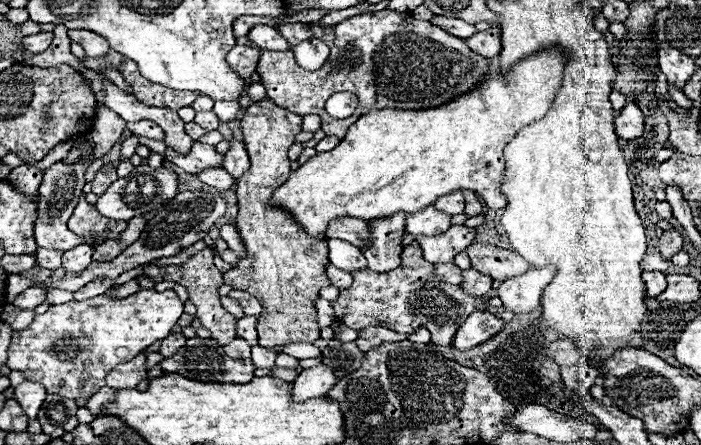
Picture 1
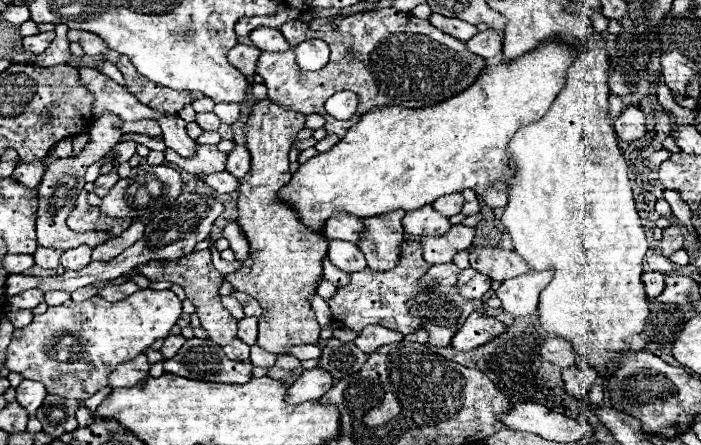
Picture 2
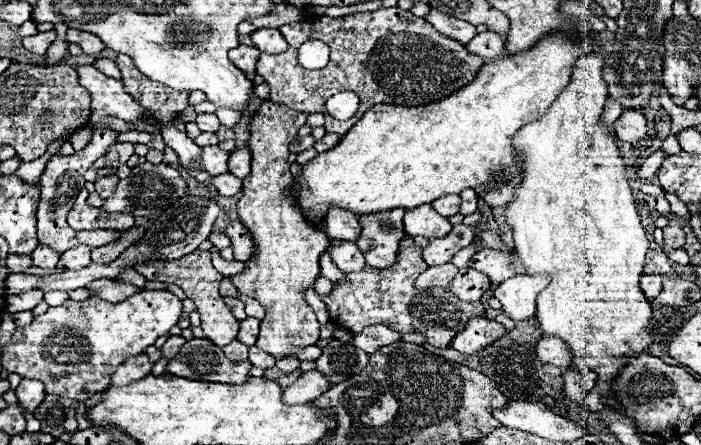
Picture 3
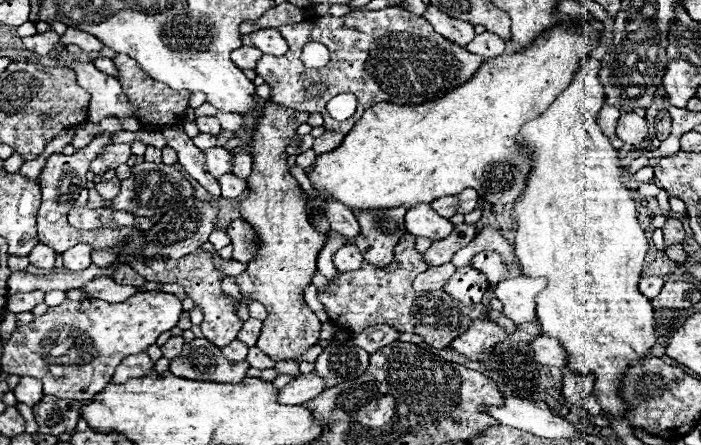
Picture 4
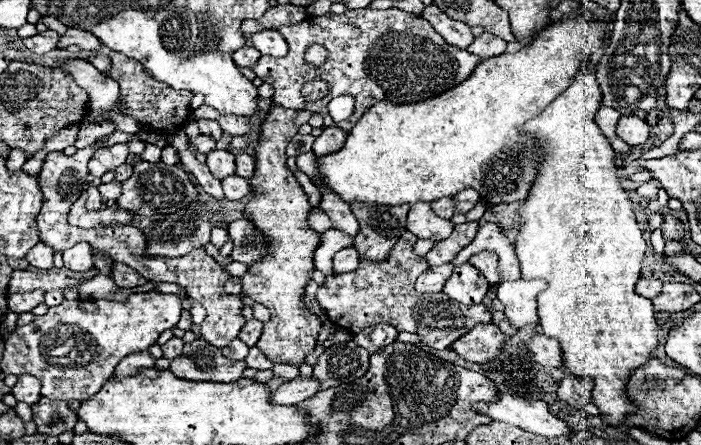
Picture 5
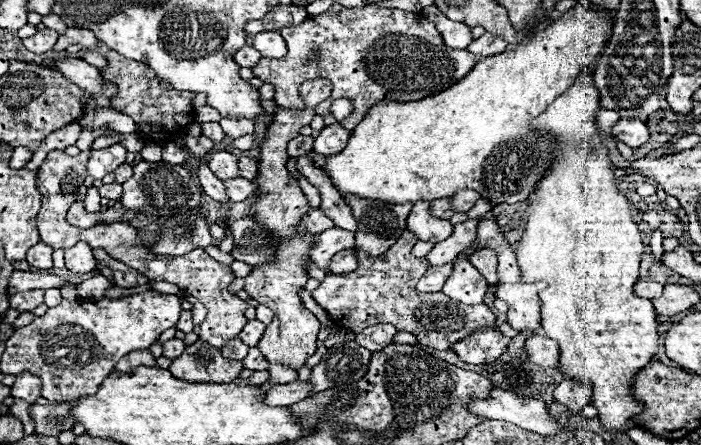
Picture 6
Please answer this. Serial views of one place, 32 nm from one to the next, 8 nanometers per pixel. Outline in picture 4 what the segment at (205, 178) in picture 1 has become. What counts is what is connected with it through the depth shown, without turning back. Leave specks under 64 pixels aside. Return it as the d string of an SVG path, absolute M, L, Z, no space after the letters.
M226 174L224 178L218 178L220 182L220 188L222 188L222 198L240 198L244 192L246 192L246 180L244 178L238 178L234 174Z

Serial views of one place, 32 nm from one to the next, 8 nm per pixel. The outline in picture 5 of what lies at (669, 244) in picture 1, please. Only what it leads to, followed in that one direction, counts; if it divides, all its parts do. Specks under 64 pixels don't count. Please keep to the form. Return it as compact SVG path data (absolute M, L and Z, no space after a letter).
M662 214L662 220L664 222L662 222L660 230L664 234L664 240L682 240L684 224L678 218L674 218L672 214Z

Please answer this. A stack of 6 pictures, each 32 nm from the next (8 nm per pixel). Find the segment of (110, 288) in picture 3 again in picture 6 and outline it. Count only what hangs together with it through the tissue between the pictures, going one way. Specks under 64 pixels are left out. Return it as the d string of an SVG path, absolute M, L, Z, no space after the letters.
M94 276L94 278L78 284L76 286L76 294L80 298L96 298L96 300L100 300L100 298L104 298L104 292L108 288L112 288L112 284L108 282L106 276Z

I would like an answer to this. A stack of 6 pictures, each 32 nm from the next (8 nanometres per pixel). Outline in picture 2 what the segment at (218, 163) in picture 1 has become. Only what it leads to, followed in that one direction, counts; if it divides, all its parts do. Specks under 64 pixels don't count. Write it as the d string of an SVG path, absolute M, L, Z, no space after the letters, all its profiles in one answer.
M198 146L196 156L190 160L178 158L178 154L174 154L174 150L166 150L164 162L176 164L190 174L216 174L216 172L226 170L226 154L220 152L216 146Z

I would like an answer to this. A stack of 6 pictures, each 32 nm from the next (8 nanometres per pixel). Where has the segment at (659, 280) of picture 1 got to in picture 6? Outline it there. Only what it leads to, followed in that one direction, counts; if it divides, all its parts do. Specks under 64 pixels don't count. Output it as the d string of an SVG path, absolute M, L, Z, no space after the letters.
M638 280L636 286L634 286L634 294L636 296L642 296L642 298L648 298L648 300L654 300L658 296L662 296L662 284L660 282L652 282L652 280Z

